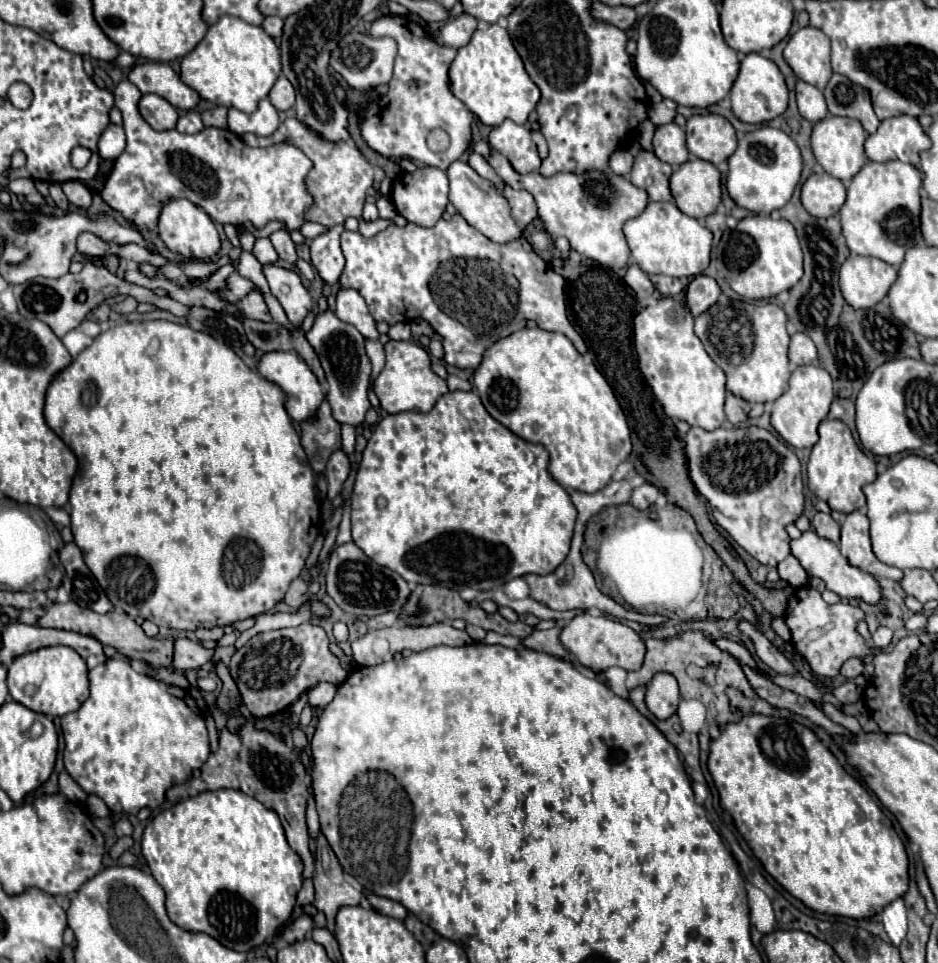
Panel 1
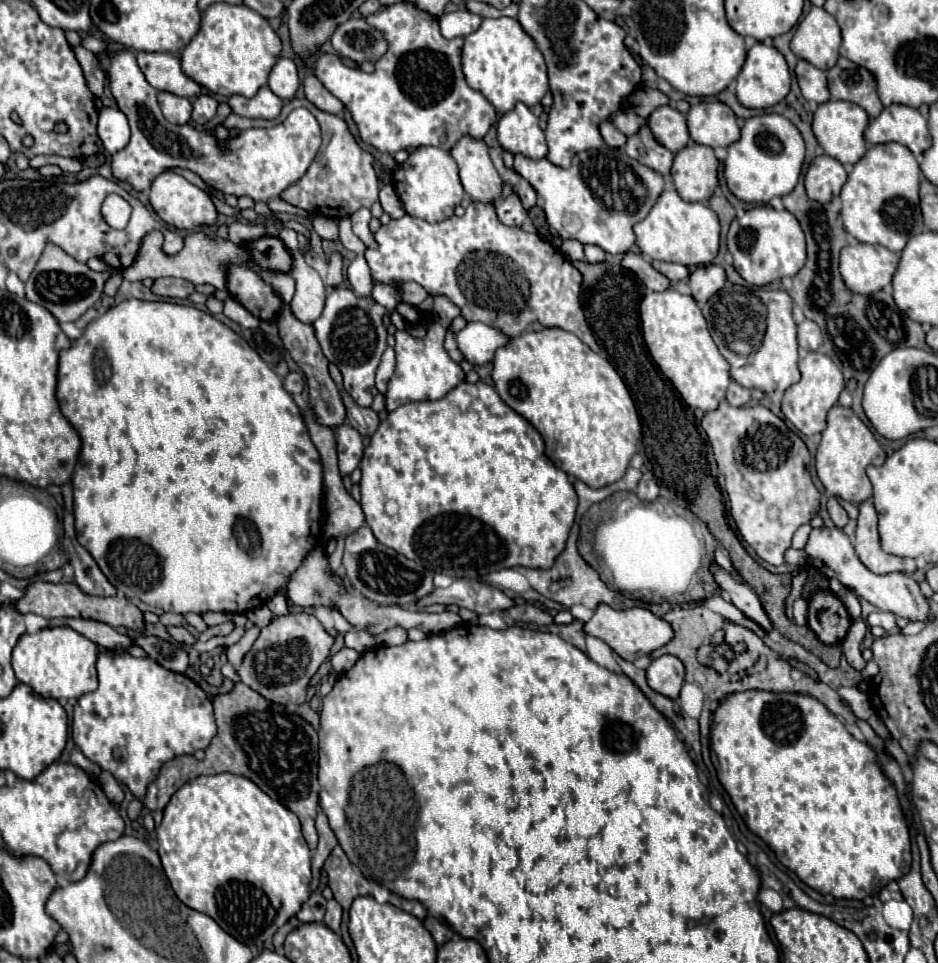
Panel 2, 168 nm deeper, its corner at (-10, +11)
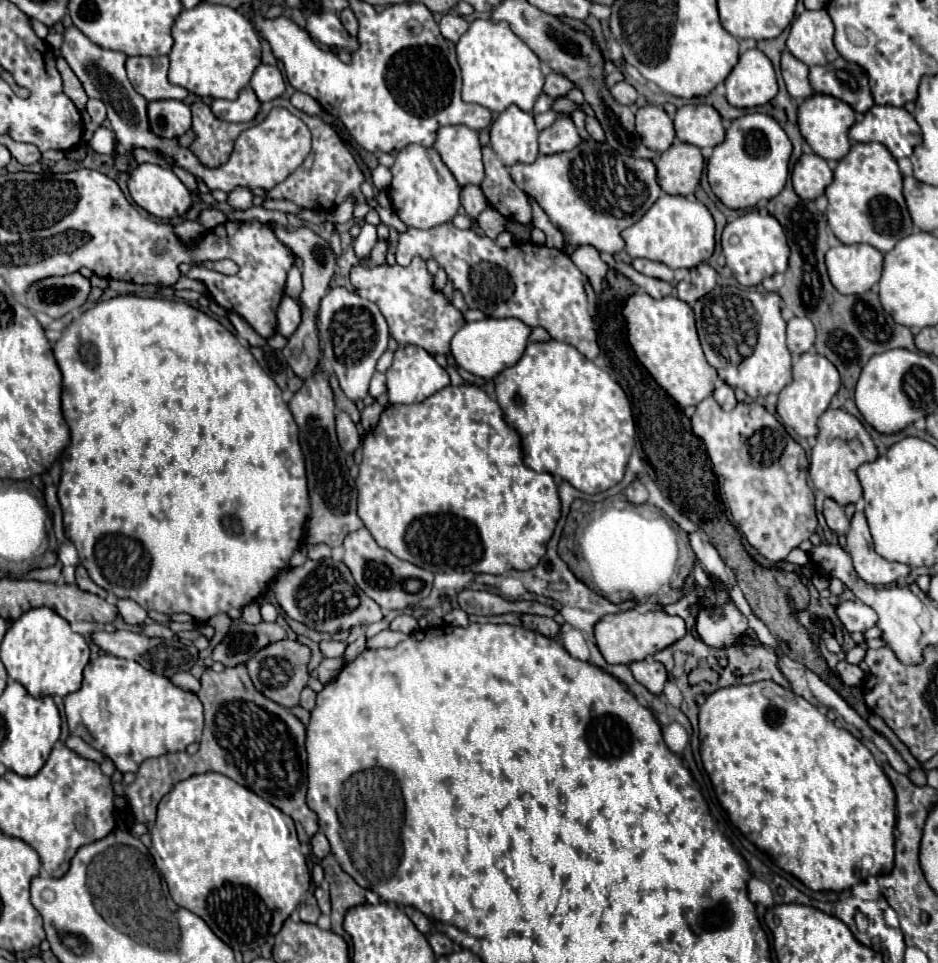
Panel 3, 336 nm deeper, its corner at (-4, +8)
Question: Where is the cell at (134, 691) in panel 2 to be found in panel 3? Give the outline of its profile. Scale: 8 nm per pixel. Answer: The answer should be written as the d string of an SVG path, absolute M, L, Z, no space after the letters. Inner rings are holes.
M101 654L85 666L81 688L65 696L65 714L71 734L83 738L95 750L109 756L123 774L137 772L139 764L147 758L185 750L189 744L201 740L203 730L203 704L193 692L173 686L169 678L143 668L135 660L117 658L113 654Z

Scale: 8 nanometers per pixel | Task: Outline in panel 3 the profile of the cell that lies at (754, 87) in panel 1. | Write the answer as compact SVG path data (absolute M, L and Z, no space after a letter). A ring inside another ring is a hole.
M753 48L739 56L737 66L725 80L727 102L735 108L767 104L777 94L777 76L769 58Z

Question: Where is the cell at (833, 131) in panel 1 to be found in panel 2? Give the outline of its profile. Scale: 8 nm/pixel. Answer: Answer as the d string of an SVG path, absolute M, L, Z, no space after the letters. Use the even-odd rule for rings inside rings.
M827 101L819 105L813 115L813 133L829 157L835 157L843 165L847 163L853 165L867 151L865 137L863 137L863 129L867 129L867 121L869 117L859 105L849 101Z

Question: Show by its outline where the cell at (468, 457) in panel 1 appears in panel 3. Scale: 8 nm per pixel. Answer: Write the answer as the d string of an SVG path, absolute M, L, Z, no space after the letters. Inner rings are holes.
M473 384L463 386L447 386L433 394L431 398L419 402L419 404L389 404L377 428L367 434L365 446L363 446L363 462L359 466L357 476L357 490L359 490L359 518L375 538L375 542L393 552L397 558L407 560L419 568L425 568L429 572L475 572L475 574L505 574L507 570L531 570L537 566L541 556L545 554L547 542L555 530L555 524L561 516L561 502L557 494L557 486L553 482L553 476L549 472L535 472L523 464L523 452L519 436L513 428L507 426L503 420L503 410L497 404L497 400L489 398L483 388Z

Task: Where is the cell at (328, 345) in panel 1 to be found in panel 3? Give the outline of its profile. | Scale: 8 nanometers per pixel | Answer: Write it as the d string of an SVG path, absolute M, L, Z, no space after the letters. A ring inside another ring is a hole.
M343 286L331 288L319 306L319 338L323 358L327 360L327 364L333 364L333 372L339 378L341 390L353 402L363 400L367 396L375 364L387 350L389 340L389 328L379 308Z

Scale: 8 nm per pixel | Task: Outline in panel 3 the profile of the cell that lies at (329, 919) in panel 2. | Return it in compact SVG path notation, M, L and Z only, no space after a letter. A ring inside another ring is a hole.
M317 886L315 888L315 898L319 902L319 908L323 914L329 914L331 912L331 904L329 904L329 890L325 886Z

